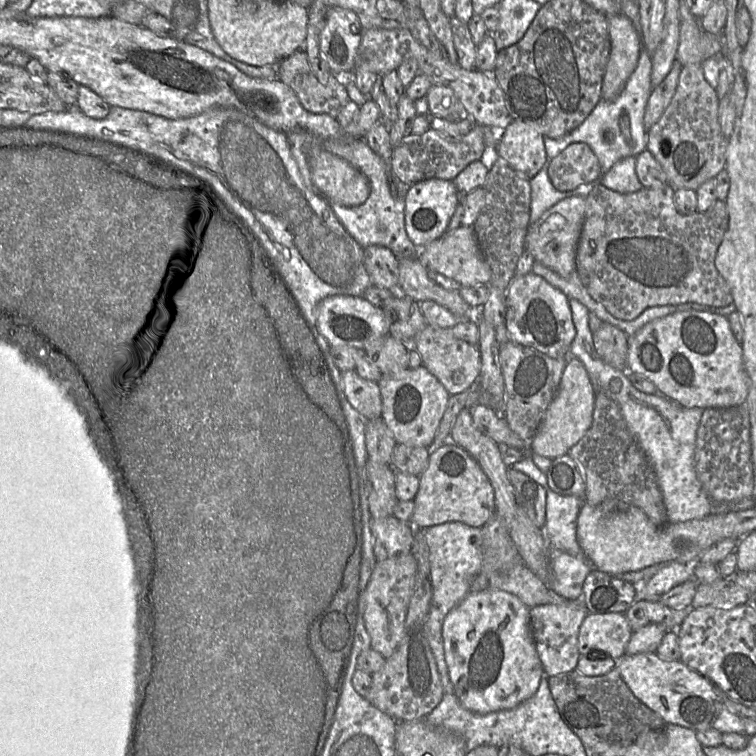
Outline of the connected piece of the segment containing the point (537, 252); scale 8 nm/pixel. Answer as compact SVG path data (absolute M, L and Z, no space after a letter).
M585 197L565 198L546 210L541 217L529 225L524 247L542 265L562 277L576 270L576 249L585 216Z

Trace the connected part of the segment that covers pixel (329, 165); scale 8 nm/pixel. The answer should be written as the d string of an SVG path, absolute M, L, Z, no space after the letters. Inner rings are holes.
M323 148L313 153L310 166L313 189L330 203L355 207L369 197L369 180L347 160Z

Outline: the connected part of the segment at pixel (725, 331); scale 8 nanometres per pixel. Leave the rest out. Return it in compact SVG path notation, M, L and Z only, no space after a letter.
M684 311L655 319L645 324L634 335L627 337L629 373L650 380L662 396L685 408L728 408L746 402L750 390L743 361L742 345L730 328L728 318L701 311Z

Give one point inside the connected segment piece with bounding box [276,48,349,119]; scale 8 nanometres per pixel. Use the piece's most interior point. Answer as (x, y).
(295, 71)

